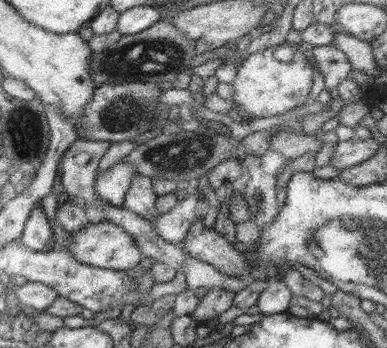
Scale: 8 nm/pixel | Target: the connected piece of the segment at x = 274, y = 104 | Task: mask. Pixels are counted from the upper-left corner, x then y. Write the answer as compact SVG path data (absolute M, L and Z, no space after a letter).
M299 45L291 46L296 51L292 55L292 60L287 63L274 58L274 51L279 46L268 47L265 51L246 57L231 82L234 85L234 107L238 105L244 114L259 119L288 116L309 102L308 94L314 77L313 65L299 50Z

